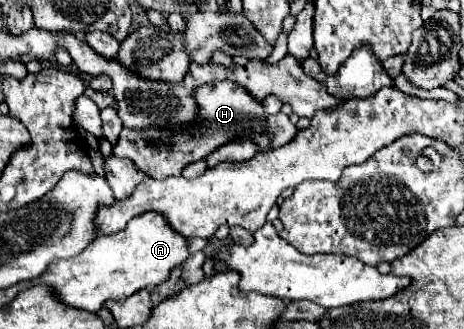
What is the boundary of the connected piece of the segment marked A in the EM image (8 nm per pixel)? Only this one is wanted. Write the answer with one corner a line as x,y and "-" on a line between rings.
142,213
120,233
100,235
80,255
54,261
42,277
24,285
46,283
66,305
96,313
106,299
124,299
140,289
150,291
152,287
162,285
170,277
170,271
182,265
188,257
188,239
170,229
162,213

